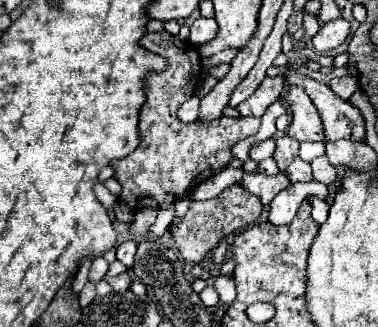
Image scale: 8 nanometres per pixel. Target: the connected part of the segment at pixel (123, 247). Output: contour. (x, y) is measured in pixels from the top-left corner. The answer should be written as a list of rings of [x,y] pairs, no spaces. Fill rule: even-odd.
[[[127,240],[127,242],[117,246],[117,260],[123,262],[127,268],[133,268],[135,252],[137,252],[137,242],[135,240]]]

